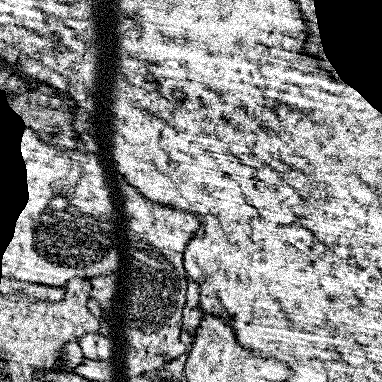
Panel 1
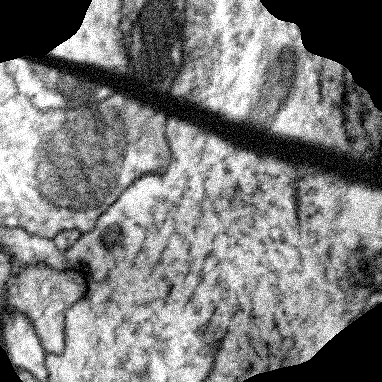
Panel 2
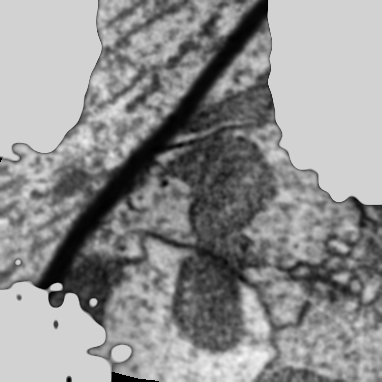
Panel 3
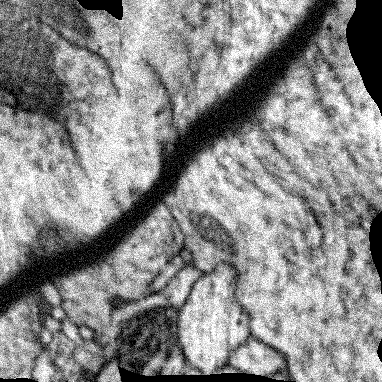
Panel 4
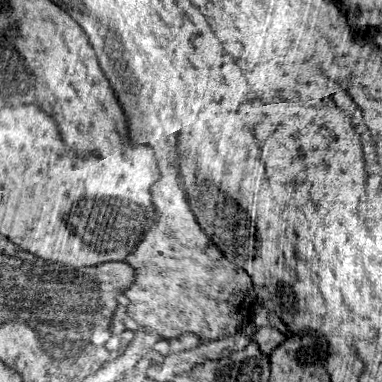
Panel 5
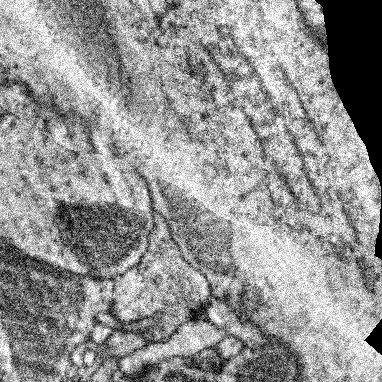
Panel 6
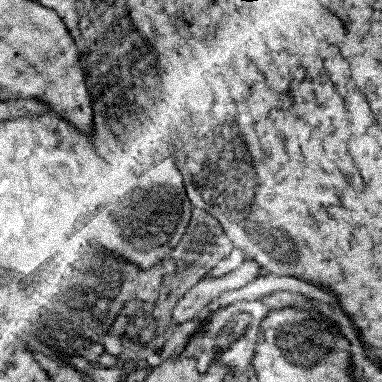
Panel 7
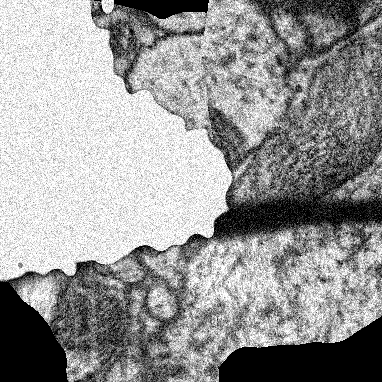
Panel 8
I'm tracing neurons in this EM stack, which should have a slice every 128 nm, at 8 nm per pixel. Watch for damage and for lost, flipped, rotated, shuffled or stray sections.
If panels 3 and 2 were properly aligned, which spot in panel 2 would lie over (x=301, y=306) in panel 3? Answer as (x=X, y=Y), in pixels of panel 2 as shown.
(x=4, y=129)

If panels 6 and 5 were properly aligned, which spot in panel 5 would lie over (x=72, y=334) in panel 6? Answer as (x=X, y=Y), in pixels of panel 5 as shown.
(x=106, y=315)

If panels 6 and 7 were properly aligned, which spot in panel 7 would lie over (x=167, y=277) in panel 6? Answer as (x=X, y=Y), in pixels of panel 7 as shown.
(x=198, y=245)

